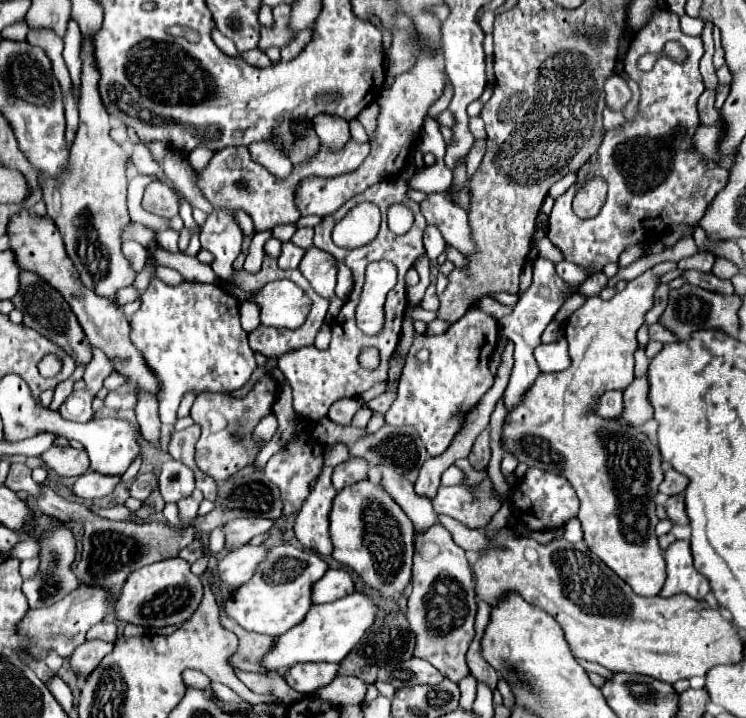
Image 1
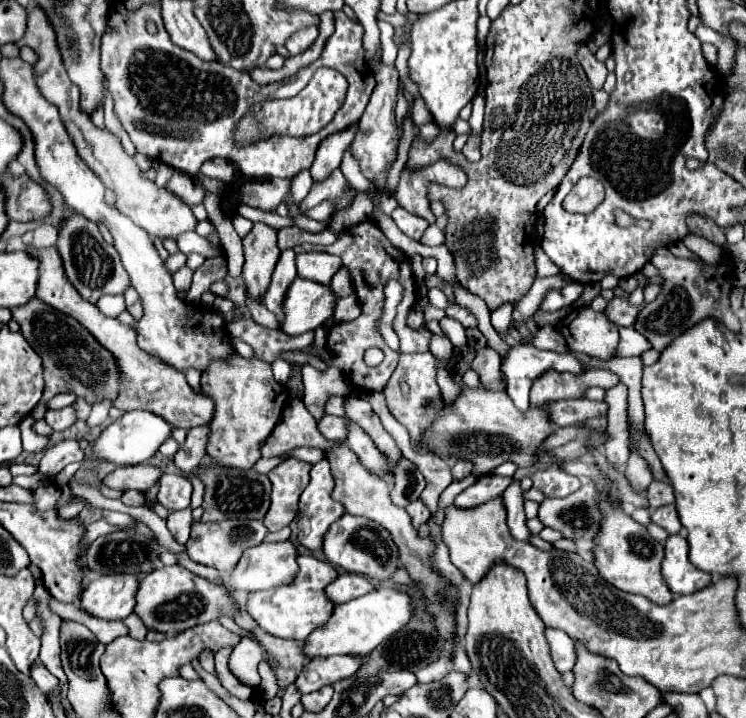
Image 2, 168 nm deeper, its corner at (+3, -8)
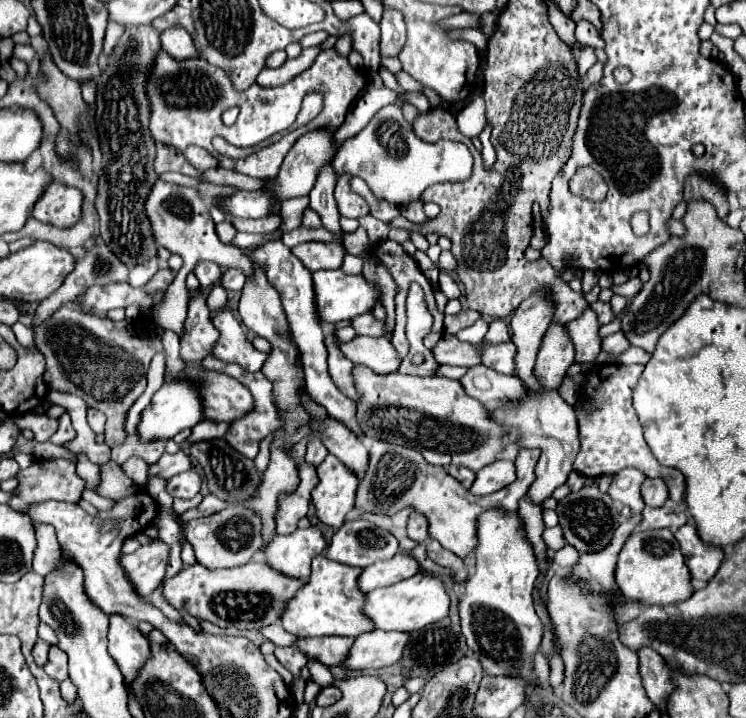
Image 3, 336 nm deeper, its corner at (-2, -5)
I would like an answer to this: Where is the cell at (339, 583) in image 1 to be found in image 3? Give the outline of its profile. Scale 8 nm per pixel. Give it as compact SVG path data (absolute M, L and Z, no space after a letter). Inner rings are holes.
M396 553L388 561L378 561L370 567L366 567L360 575L360 589L364 589L364 593L368 593L372 589L386 587L386 585L398 583L402 579L408 579L408 577L416 575L418 571L420 571L420 565L412 555Z

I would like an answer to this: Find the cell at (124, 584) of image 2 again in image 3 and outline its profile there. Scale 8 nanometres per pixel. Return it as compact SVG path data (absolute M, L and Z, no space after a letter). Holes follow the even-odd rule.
M156 539L122 557L122 565L142 597L148 597L164 581L168 553L170 545Z

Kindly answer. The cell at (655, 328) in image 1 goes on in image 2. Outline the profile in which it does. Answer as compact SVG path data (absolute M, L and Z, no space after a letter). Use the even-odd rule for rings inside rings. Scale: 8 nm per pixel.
M619 328L619 356L641 356L651 348L643 334L635 332L635 328Z

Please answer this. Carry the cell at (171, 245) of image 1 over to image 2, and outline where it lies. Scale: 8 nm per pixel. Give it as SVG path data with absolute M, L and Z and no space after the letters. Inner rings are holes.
M185 232L181 236L177 236L177 246L183 254L189 254L189 252L199 252L203 254L205 258L209 256L215 256L215 252L211 250L209 242L205 238L201 238L197 232Z

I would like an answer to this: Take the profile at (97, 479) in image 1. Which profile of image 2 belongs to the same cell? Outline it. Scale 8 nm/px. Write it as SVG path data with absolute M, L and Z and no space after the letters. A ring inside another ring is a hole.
M121 466L107 474L101 484L115 490L147 490L161 478L161 470L155 466Z

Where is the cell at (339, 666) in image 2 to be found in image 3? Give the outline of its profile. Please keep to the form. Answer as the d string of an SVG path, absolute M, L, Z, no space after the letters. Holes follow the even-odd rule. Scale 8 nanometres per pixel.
M376 629L372 633L364 633L356 637L356 643L350 649L344 667L348 669L378 669L388 667L400 661L410 633L396 633L396 631L382 631Z

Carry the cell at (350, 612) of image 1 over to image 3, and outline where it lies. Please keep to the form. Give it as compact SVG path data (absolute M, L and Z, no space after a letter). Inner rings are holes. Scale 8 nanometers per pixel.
M416 573L414 577L408 577L400 583L394 583L390 587L374 589L366 595L364 613L374 619L376 629L384 631L416 631L430 623L436 623L448 615L450 597L446 593L444 581L438 575L432 573Z

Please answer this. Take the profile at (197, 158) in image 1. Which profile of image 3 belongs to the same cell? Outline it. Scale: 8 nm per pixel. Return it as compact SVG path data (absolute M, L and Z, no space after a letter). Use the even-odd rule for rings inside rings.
M224 271L222 273L222 287L224 289L234 289L234 291L240 291L244 287L244 277L240 271Z

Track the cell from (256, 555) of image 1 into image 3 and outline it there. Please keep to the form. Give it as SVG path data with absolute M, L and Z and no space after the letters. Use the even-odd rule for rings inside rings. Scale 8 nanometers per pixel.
M308 527L290 535L276 535L264 553L266 563L276 571L288 577L308 579L312 559L318 557L324 549L326 539L322 531L318 527Z

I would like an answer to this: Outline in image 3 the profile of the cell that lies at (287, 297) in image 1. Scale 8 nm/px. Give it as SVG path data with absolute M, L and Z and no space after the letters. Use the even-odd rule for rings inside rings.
M342 269L336 271L316 271L314 273L316 287L316 307L322 321L338 323L344 319L354 319L362 313L370 313L380 301L380 289L372 281L364 279L364 275L348 275Z

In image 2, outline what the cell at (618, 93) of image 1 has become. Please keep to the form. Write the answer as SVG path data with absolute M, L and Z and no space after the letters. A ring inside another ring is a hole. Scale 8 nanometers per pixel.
M581 46L579 48L579 62L581 66L585 68L587 76L589 76L589 82L595 90L603 90L603 84L607 80L607 68L603 62L599 62L595 58L595 52L591 52L587 46Z

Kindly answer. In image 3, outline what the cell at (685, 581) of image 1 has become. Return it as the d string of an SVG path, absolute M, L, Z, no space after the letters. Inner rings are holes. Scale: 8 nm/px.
M686 523L676 531L676 539L680 543L682 555L686 557L686 565L692 573L692 579L708 581L710 577L716 575L722 559L724 559L724 549L716 545L708 545L698 537L696 525Z

